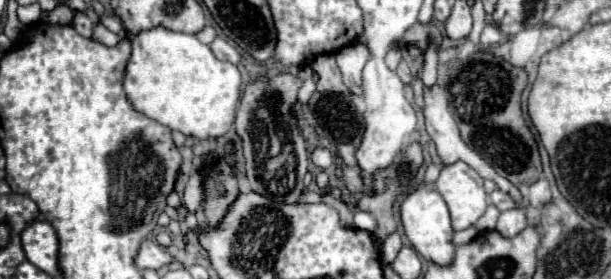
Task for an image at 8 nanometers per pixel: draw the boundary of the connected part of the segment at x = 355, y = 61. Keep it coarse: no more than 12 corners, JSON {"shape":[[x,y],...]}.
{"shape":[[364,44],[334,54],[342,78],[354,96],[362,96],[362,70],[370,60]]}

